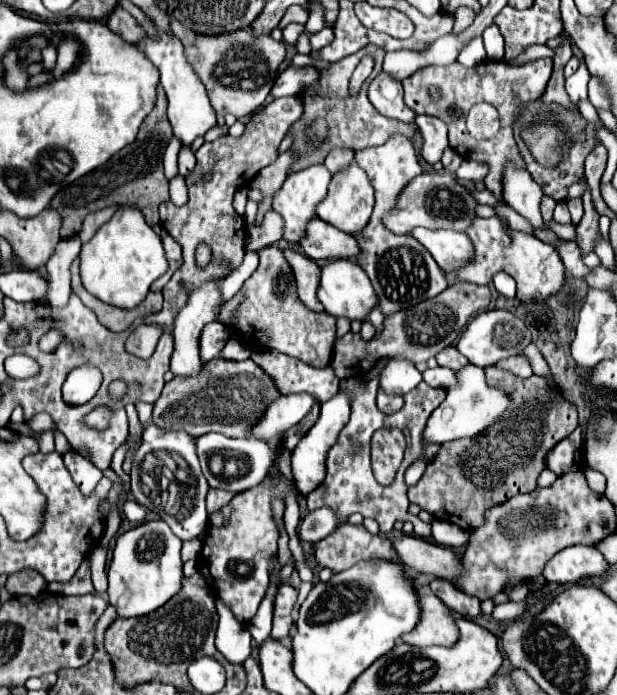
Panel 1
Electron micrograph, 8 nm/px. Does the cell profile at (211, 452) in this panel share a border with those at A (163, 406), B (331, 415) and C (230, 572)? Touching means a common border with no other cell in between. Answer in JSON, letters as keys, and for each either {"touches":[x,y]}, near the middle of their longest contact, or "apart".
{"A":{"touches":[226,435]},"B":{"touches":[291,470]},"C":{"touches":[250,488]}}

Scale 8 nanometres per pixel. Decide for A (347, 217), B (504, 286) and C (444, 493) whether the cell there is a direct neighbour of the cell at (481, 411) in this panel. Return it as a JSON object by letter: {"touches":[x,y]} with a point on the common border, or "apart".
{"A":"apart","B":"apart","C":{"touches":[492,423]}}

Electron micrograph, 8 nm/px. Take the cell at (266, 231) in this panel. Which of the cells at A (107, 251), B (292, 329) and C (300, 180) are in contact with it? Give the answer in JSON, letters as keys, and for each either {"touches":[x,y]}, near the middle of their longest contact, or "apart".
{"A":"apart","B":{"touches":[267,246]},"C":{"touches":[282,221]}}

